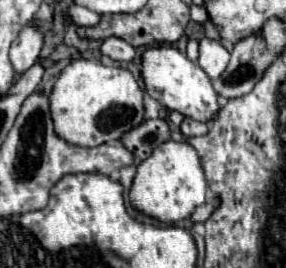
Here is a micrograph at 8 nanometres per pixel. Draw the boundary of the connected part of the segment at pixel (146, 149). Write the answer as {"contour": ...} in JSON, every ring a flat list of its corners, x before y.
{"contour":[[147,119,143,125,123,135,121,141,135,157,147,159,153,153,153,149,171,141,171,129,165,119]]}

